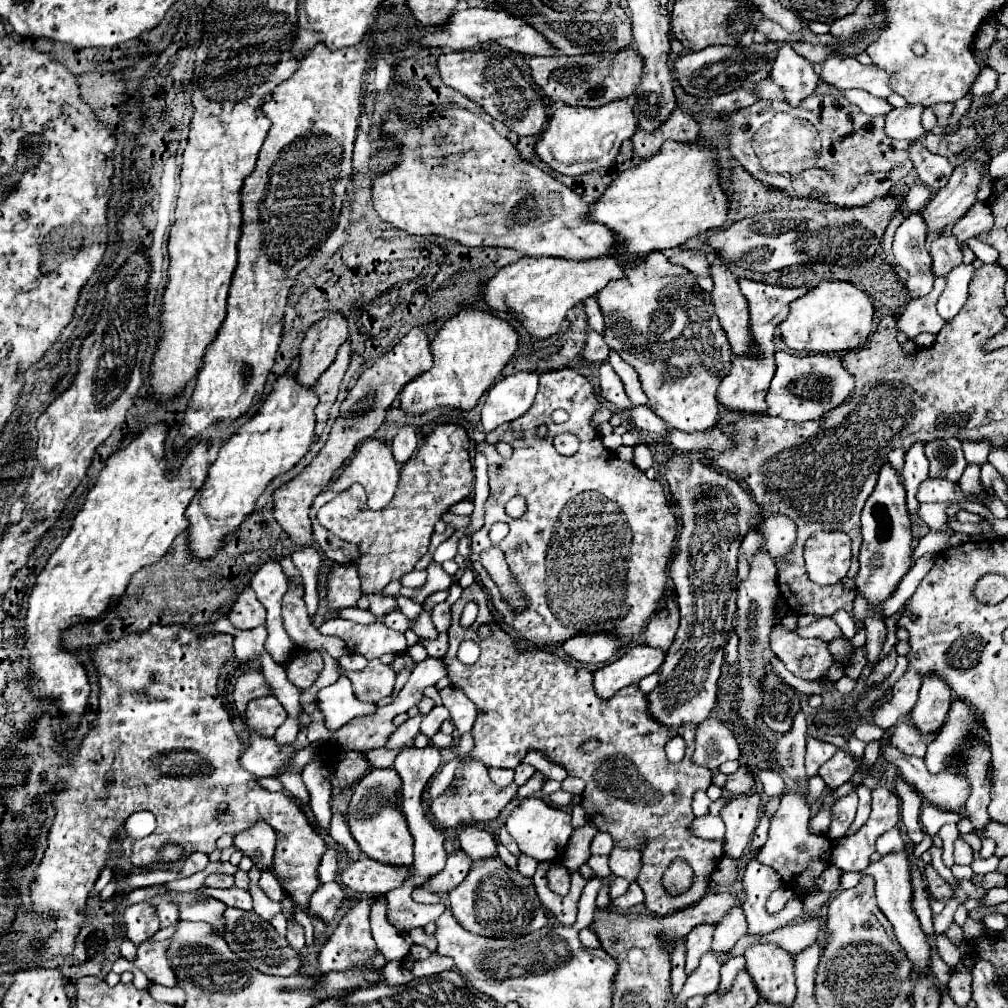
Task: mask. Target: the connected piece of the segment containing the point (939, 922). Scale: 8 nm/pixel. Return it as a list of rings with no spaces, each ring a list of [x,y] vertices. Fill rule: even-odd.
[[[951,898],[951,900],[947,902],[945,910],[943,910],[941,914],[933,916],[933,926],[935,926],[935,932],[937,932],[937,934],[943,934],[943,932],[949,930],[949,926],[953,924],[953,914],[955,914],[957,906],[959,906],[959,898]]]

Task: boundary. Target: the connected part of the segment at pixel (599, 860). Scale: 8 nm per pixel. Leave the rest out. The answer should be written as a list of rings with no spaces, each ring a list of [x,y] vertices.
[[[591,856],[589,858],[589,868],[595,872],[595,876],[607,876],[609,870],[609,858],[607,856]]]

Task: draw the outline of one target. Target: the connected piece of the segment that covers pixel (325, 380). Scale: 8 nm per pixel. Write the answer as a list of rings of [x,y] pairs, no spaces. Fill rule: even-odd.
[[[347,340],[339,352],[337,352],[337,358],[335,362],[321,374],[319,382],[317,382],[317,394],[319,394],[319,406],[315,410],[317,414],[317,428],[315,428],[315,434],[319,436],[325,428],[325,422],[329,418],[329,408],[331,404],[335,402],[337,398],[337,392],[339,392],[339,384],[341,384],[341,378],[343,374],[347,372],[347,366],[349,366],[349,358],[351,358],[351,342]]]

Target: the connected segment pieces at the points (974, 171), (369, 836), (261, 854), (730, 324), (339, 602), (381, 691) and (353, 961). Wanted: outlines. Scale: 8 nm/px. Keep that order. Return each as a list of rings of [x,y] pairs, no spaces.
[[[983,152],[967,162],[969,164],[959,164],[959,168],[953,170],[949,184],[935,192],[923,210],[931,234],[937,234],[945,226],[963,218],[963,214],[975,204],[979,182],[987,174],[987,168],[983,168]]]
[[[371,768],[367,776],[363,776],[355,792],[351,796],[351,804],[347,808],[347,824],[355,842],[369,858],[383,864],[413,864],[413,836],[409,834],[405,816],[399,806],[401,778],[395,768]]]
[[[257,820],[251,828],[239,832],[233,844],[247,854],[255,866],[261,870],[273,868],[273,850],[275,850],[275,832],[265,820]]]
[[[715,258],[711,264],[711,278],[713,278],[715,312],[727,334],[731,352],[749,354],[753,344],[747,324],[749,310],[745,296],[739,292],[739,282],[719,258]]]
[[[341,564],[329,570],[327,574],[327,608],[347,608],[357,606],[361,596],[361,580],[353,564]]]
[[[377,658],[369,660],[367,668],[361,672],[343,670],[343,674],[349,676],[349,680],[353,682],[355,696],[363,702],[377,702],[389,696],[395,684],[395,672],[389,666],[381,664]]]
[[[361,900],[361,902],[357,902],[347,912],[347,916],[339,922],[339,926],[331,934],[331,938],[323,944],[323,948],[319,952],[319,962],[317,962],[317,968],[319,968],[321,976],[327,976],[329,972],[345,972],[345,970],[351,970],[351,968],[355,968],[359,964],[365,964],[369,970],[373,970],[377,974],[383,970],[383,966],[387,964],[387,960],[379,952],[379,948],[375,946],[375,940],[371,936],[371,926],[369,926],[371,904],[373,904],[373,900]]]

